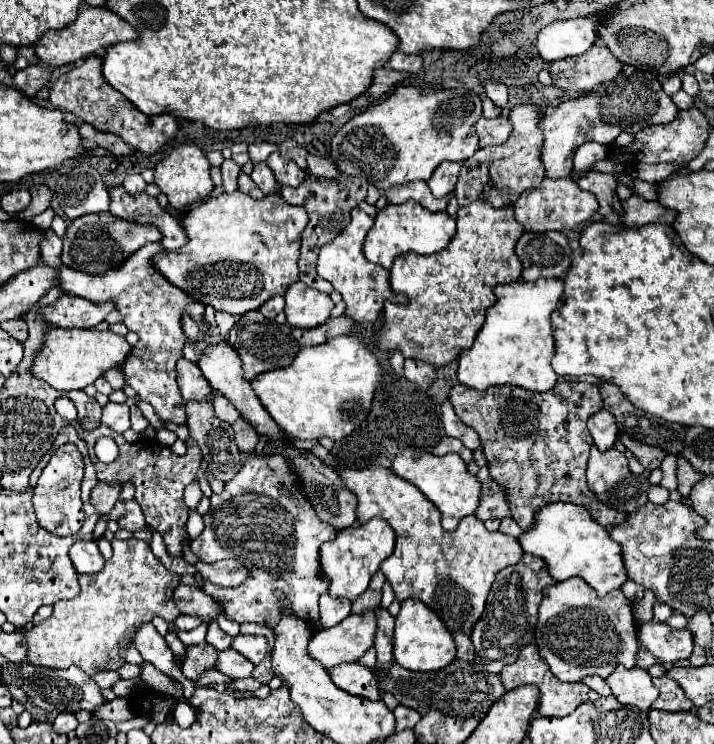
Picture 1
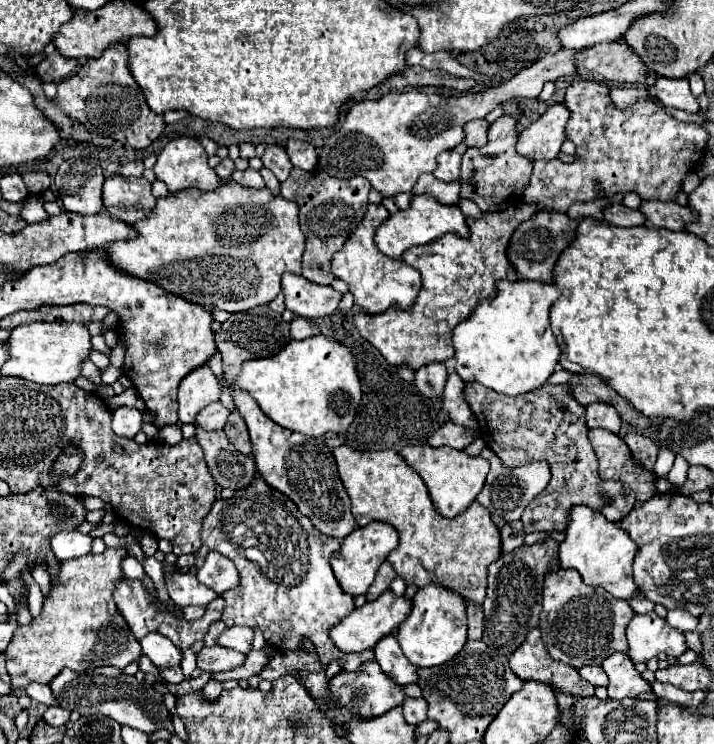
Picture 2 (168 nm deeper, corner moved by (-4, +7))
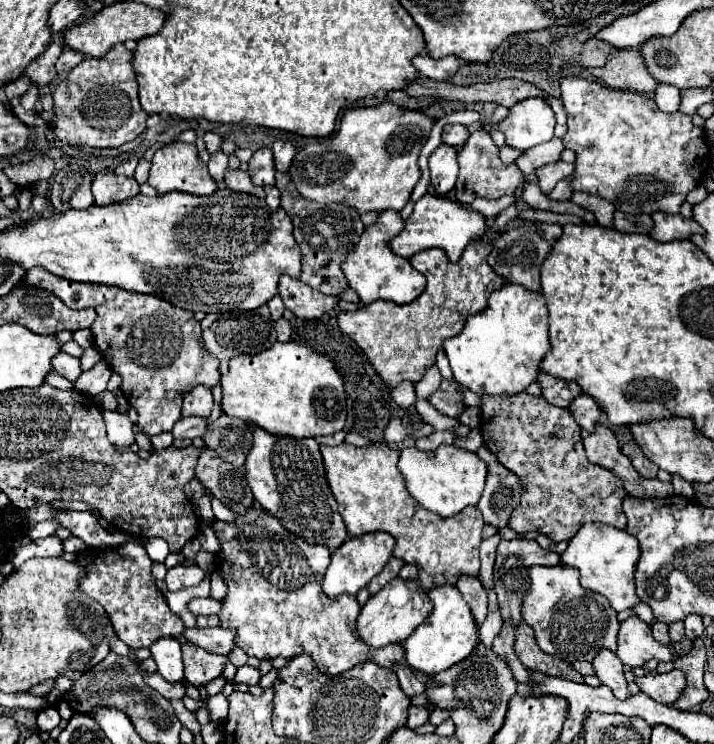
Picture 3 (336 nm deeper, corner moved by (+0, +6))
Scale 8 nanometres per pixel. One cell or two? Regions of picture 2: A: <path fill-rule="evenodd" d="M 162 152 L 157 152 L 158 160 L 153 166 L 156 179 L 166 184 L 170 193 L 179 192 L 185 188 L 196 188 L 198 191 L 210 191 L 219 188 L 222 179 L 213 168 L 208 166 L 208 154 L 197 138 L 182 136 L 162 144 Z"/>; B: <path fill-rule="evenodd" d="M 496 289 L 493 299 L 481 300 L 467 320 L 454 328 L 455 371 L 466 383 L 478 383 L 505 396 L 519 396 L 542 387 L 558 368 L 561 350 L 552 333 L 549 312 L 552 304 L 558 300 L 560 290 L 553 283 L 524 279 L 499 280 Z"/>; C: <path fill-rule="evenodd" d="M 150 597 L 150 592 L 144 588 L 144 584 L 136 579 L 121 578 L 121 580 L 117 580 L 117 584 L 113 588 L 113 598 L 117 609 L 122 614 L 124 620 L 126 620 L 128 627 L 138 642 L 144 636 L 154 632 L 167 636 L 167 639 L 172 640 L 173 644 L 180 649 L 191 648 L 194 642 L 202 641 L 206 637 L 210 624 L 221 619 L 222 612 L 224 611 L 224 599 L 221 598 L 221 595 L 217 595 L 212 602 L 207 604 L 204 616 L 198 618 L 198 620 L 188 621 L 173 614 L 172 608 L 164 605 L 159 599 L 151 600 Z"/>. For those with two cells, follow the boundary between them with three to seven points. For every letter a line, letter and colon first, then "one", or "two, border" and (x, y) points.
A: one
B: one
C: one

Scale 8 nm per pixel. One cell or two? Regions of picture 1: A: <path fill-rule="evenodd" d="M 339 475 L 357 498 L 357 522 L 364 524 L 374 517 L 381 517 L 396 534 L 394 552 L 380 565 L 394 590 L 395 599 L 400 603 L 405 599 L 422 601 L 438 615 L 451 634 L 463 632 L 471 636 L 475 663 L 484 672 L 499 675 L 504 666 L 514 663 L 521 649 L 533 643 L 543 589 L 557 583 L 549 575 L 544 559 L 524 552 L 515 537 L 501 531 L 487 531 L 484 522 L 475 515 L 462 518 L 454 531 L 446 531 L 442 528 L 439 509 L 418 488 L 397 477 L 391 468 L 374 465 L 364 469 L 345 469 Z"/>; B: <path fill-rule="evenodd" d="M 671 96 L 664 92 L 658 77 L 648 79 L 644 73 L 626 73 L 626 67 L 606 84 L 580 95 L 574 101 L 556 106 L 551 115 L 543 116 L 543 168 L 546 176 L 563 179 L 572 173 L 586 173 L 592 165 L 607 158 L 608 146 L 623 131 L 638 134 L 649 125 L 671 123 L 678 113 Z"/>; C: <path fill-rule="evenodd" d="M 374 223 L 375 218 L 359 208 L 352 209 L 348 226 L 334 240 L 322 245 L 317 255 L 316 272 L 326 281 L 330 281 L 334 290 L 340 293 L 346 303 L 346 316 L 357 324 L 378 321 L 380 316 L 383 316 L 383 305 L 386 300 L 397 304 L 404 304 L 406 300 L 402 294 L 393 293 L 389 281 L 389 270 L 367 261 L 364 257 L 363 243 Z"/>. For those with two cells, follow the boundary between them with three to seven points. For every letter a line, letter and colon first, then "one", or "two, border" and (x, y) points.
A: two, border (525, 552), (517, 562), (504, 567), (496, 575), (471, 635)
B: two, border (607, 146), (594, 141), (580, 144), (573, 152), (573, 170)
C: one

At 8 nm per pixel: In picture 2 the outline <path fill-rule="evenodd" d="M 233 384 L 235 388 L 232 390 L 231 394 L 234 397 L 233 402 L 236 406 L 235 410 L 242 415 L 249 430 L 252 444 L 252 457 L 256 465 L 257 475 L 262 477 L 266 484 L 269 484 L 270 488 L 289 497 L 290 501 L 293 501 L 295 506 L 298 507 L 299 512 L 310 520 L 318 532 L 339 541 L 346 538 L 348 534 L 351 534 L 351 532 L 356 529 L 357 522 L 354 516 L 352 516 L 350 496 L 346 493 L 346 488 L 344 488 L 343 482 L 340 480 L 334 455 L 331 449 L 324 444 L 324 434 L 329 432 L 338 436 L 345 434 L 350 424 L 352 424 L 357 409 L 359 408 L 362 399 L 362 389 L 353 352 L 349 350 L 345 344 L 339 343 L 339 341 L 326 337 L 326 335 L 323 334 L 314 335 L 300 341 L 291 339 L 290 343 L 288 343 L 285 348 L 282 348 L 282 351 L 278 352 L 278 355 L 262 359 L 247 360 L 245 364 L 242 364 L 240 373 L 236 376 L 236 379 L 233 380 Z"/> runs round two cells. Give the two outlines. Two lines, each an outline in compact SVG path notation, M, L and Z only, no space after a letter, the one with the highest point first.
M323 334L300 341L291 339L290 343L278 352L278 355L247 360L245 364L242 364L233 384L235 389L248 392L269 420L291 432L298 432L308 437L324 437L324 434L329 432L338 436L345 434L355 418L362 399L362 389L353 352L345 344Z
M234 388L231 394L235 410L242 415L249 430L257 475L270 488L289 497L318 532L339 541L351 534L356 529L357 522L352 516L350 496L340 480L334 455L324 444L325 438L308 437L282 428L265 416L248 392Z

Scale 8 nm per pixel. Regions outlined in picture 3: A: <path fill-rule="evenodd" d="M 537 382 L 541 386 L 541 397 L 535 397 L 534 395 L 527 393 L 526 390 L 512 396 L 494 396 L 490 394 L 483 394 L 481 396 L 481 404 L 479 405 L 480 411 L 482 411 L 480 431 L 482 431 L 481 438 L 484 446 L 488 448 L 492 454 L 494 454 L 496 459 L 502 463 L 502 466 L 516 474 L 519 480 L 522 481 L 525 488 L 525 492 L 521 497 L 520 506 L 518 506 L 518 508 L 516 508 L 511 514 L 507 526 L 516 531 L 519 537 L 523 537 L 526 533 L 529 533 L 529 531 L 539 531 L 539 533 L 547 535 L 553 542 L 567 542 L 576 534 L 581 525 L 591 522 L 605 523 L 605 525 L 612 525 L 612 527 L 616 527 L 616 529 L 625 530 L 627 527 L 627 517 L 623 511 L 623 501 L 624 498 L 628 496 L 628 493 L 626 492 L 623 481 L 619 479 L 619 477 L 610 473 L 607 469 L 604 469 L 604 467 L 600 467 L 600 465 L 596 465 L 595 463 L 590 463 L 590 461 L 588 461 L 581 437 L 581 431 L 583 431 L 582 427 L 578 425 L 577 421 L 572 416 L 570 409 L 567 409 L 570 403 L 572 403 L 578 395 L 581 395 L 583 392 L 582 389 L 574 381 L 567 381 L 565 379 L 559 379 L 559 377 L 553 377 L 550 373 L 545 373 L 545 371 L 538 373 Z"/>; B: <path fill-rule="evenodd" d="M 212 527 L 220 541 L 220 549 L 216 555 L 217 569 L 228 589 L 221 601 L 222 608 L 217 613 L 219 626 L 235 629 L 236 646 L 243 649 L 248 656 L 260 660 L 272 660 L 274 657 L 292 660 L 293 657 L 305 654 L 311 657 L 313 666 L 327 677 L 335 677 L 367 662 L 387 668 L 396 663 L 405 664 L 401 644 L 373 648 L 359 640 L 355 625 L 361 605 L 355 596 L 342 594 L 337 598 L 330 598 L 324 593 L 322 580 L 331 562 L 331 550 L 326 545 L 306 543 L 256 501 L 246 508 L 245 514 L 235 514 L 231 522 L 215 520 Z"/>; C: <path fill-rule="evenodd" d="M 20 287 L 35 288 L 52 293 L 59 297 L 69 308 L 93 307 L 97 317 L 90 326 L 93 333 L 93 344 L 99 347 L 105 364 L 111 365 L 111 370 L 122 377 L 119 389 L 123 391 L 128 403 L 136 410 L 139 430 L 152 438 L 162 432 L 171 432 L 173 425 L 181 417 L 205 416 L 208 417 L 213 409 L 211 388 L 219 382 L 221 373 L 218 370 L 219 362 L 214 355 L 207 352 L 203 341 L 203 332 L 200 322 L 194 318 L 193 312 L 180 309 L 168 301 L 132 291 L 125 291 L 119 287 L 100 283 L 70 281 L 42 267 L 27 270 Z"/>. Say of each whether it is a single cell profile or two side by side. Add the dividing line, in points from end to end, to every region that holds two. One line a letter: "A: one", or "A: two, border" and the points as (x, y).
A: two, border (542, 395), (550, 403), (566, 408)
B: one
C: two, border (210, 388), (203, 383), (199, 383), (187, 390), (181, 396), (181, 416)

